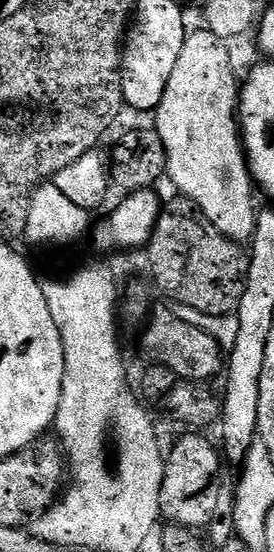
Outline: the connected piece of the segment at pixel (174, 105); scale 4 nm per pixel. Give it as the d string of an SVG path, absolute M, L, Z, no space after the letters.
M199 28L187 33L184 48L180 48L180 57L176 59L176 68L172 68L172 76L168 76L164 100L160 100L156 111L156 129L160 140L164 140L166 172L169 181L174 181L177 193L193 202L198 211L224 236L239 244L246 244L253 239L258 219L258 210L254 206L256 183L250 173L250 163L246 160L240 133L240 78L234 75L234 62L226 46L229 45L211 30Z

